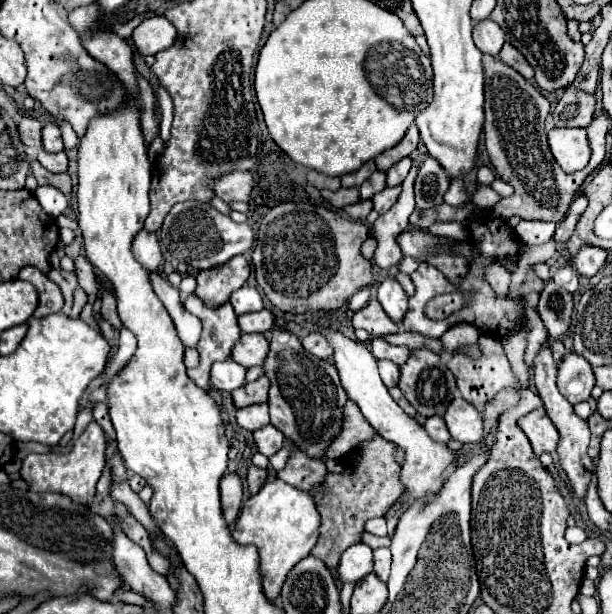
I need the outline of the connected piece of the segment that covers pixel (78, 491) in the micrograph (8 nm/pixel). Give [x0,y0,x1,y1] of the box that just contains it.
[20,422,106,506]

